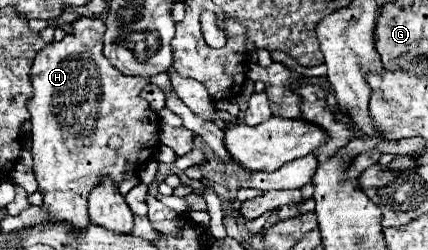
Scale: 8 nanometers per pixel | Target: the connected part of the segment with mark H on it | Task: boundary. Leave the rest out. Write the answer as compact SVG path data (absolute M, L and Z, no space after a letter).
M82 16L72 26L74 34L66 34L62 42L52 42L38 52L32 66L34 96L30 98L28 110L32 116L30 150L34 156L34 174L38 180L38 190L44 198L42 208L48 212L48 218L36 226L42 228L48 222L62 222L66 228L82 232L90 222L86 212L88 194L102 182L102 178L110 178L118 186L128 174L136 174L146 160L154 158L160 144L160 124L158 114L152 112L148 102L140 98L140 92L148 82L144 78L124 76L118 68L110 66L102 54L102 22Z

